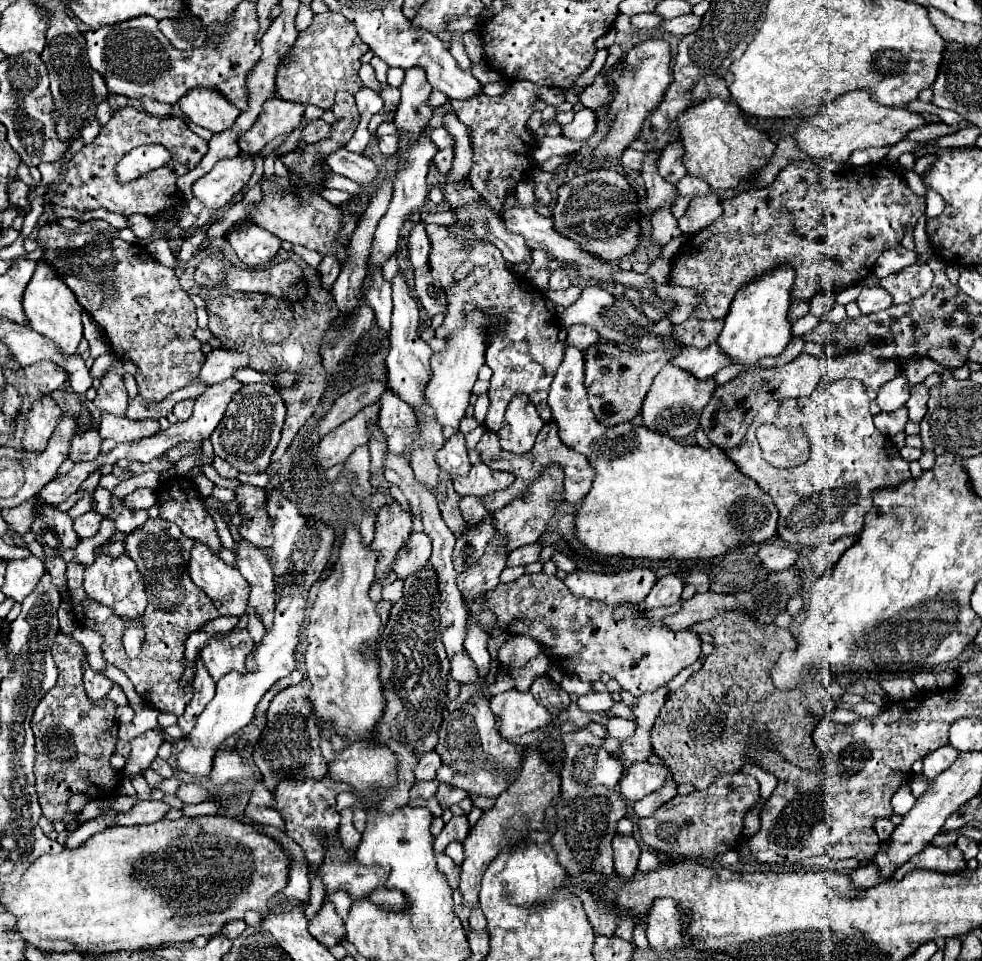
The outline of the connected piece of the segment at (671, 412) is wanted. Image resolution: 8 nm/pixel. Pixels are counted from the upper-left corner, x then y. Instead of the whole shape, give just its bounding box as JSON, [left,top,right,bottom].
[641,364,717,438]

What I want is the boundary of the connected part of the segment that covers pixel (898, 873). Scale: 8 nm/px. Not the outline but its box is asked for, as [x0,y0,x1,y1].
[893,846,965,880]

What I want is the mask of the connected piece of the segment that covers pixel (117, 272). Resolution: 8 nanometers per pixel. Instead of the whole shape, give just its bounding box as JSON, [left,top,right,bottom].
[37,220,207,402]

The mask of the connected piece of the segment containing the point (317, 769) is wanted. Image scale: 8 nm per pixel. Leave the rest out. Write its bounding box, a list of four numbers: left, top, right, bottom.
[253,680,327,792]

